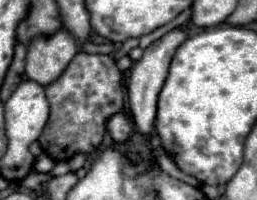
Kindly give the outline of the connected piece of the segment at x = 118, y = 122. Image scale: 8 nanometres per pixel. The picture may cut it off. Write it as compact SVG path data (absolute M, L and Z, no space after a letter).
M115 114L115 116L111 116L109 122L107 122L107 130L109 130L111 138L113 138L117 144L121 144L121 142L125 142L125 140L129 138L129 134L131 134L131 124L127 122L127 118L125 118L123 114Z

